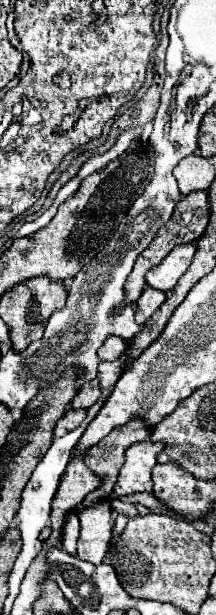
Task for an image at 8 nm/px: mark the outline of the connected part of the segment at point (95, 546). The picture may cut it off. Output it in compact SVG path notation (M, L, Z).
M101 501L87 509L79 511L81 521L81 535L77 541L77 555L89 563L99 565L103 555L109 549L111 539L111 523L109 523L111 507L109 501Z

